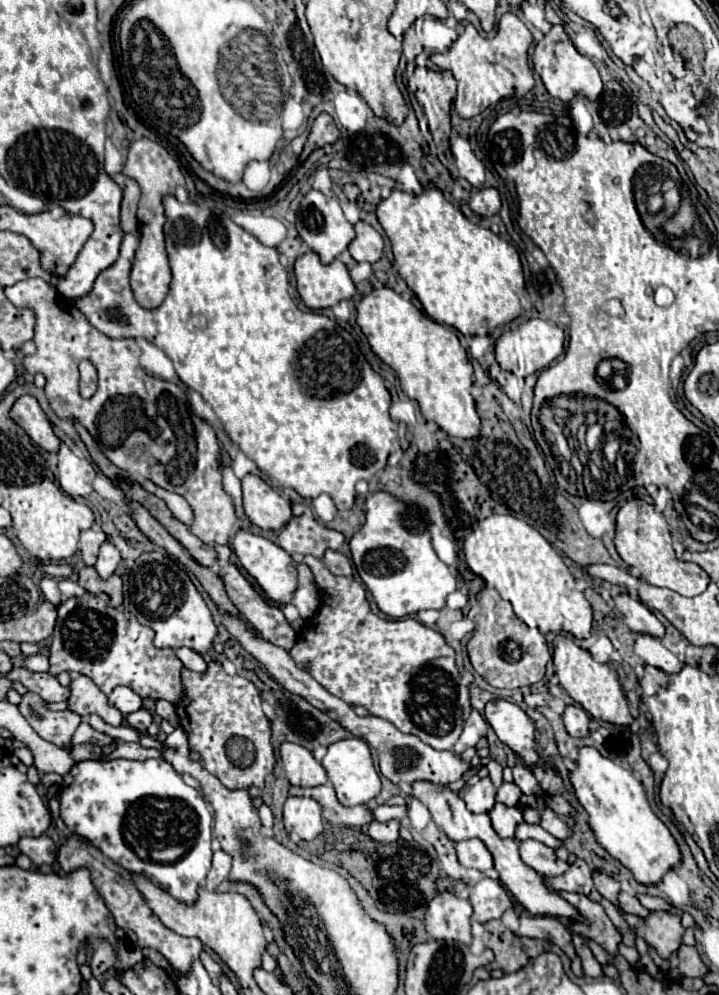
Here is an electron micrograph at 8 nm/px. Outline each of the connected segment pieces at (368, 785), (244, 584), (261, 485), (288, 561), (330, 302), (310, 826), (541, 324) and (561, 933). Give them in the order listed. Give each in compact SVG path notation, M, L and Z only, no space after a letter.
M360 738L340 740L340 742L334 742L332 746L328 746L326 756L322 758L322 766L334 784L340 804L344 804L344 806L358 806L358 804L374 800L380 794L380 776L372 764L368 744Z
M234 564L222 566L220 578L228 592L228 598L238 608L240 616L274 646L290 650L296 642L296 632L284 618L278 606L268 606L262 596L250 586L250 582L238 572Z
M248 474L242 478L244 492L244 512L252 524L262 530L280 530L290 518L290 500L272 490L262 478Z
M238 530L234 540L232 540L232 550L236 552L240 564L244 566L244 570L258 582L258 586L266 592L266 596L278 604L288 604L292 602L292 596L298 588L298 570L294 566L292 556L278 548L274 542L270 542L268 538L262 538L258 534L246 532L246 530Z
M306 252L294 264L298 294L312 310L332 308L340 300L350 300L356 294L356 286L348 274L348 268L334 260L324 266L314 252Z
M288 798L284 804L284 826L302 840L314 840L324 830L322 806L314 798Z
M540 318L526 320L516 330L508 330L496 338L496 362L502 370L508 370L518 378L524 378L528 374L534 374L536 370L548 368L562 354L562 342L562 328L558 328L554 322L546 322Z
M520 916L520 926L516 930L516 936L550 940L552 944L562 948L568 958L576 956L574 946L572 946L572 934L558 918L552 918L552 916Z

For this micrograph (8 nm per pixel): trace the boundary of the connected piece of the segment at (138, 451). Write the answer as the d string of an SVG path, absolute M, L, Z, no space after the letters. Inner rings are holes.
M28 278L24 282L18 282L16 286L6 288L8 300L16 308L32 308L36 310L36 354L24 356L22 364L28 372L42 372L46 376L46 396L56 412L58 418L64 420L78 420L90 436L98 442L98 448L104 452L104 456L118 468L140 474L148 480L152 480L156 486L162 486L168 492L180 494L186 498L194 512L194 520L190 524L190 532L200 538L206 544L230 544L232 532L238 524L238 518L234 514L234 502L222 488L222 468L220 468L220 446L216 440L214 430L198 416L190 412L186 392L166 380L158 380L154 376L148 376L144 368L140 366L140 346L134 338L120 338L112 340L98 332L86 316L72 304L68 298L56 292L46 280L42 278ZM90 360L98 370L98 390L92 398L84 400L78 392L78 362ZM176 418L190 418L190 424L180 424Z

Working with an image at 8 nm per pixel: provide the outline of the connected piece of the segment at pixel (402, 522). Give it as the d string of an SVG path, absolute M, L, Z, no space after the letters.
M376 492L370 494L366 500L366 522L364 526L352 536L350 540L352 560L356 564L356 570L360 578L364 580L366 588L372 592L378 608L390 616L390 618L404 618L418 614L420 610L440 610L446 604L446 596L456 590L456 578L450 572L450 568L436 556L432 542L430 542L430 530L428 530L428 514L420 506L410 506L398 498L394 498L388 492Z

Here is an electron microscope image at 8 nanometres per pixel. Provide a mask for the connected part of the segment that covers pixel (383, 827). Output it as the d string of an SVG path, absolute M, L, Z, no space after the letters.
M388 820L388 822L372 822L368 826L368 834L376 842L396 842L400 838L400 822Z

